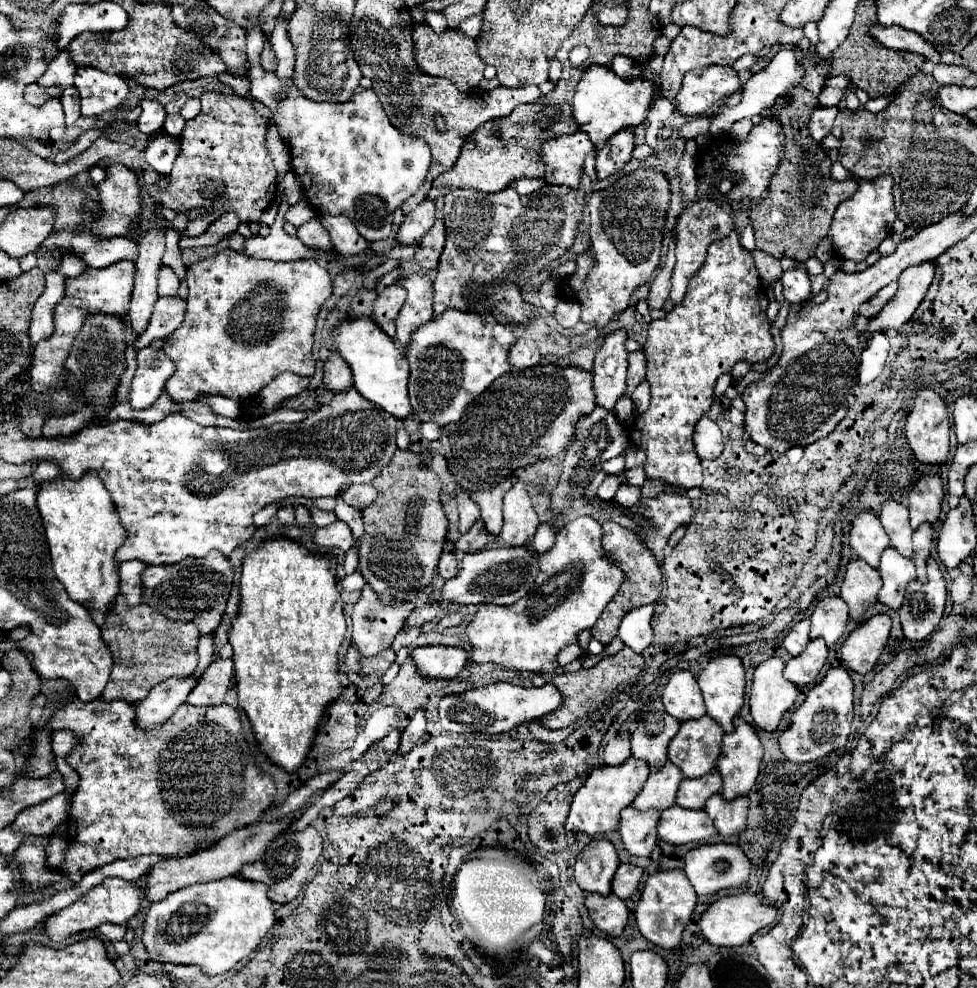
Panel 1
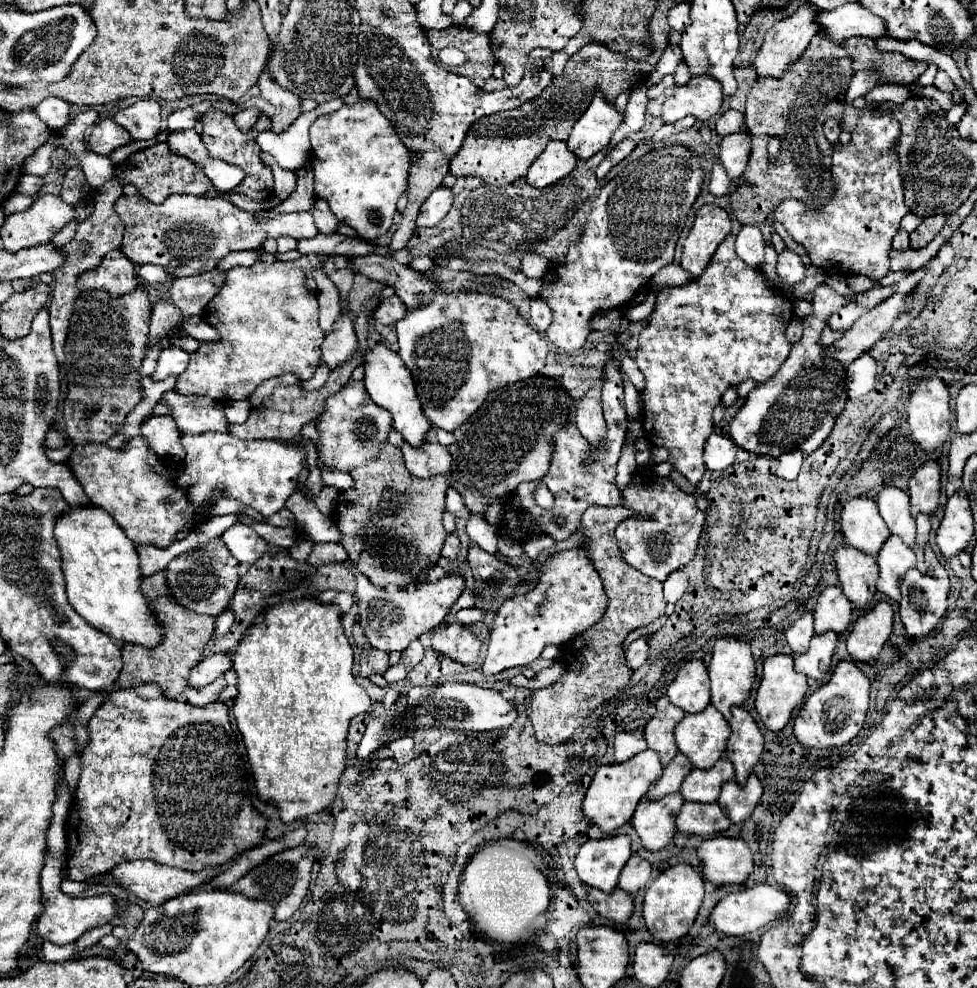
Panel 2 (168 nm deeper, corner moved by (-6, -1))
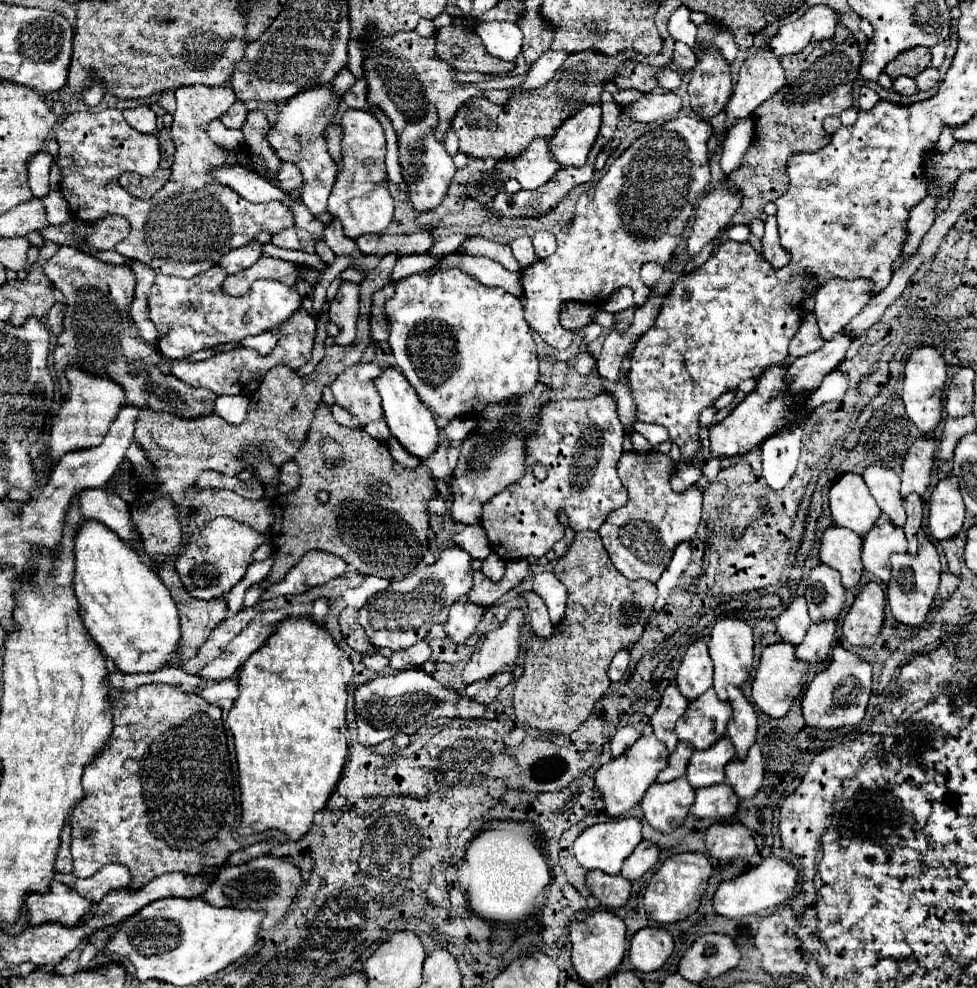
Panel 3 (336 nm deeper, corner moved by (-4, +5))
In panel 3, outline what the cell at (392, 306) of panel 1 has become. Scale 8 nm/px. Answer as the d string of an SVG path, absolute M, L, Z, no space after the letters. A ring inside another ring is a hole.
M381 289L373 295L373 307L371 307L371 335L375 341L387 341L389 337L389 321L385 315L385 301L393 297L393 293L385 293L387 289Z

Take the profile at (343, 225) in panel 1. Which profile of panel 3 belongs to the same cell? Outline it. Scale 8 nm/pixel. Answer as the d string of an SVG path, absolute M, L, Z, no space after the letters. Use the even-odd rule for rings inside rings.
M317 87L317 89L303 91L291 97L287 105L279 109L277 121L271 125L269 135L267 135L279 159L299 165L303 179L305 179L305 189L303 189L301 199L315 217L319 217L321 213L327 213L327 199L329 199L331 185L337 175L337 165L329 157L327 143L323 139L323 129L333 121L337 113L337 105L339 105L339 99L331 95L329 87Z

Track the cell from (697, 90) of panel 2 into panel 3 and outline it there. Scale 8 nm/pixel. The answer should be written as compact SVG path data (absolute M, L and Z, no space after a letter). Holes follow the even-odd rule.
M647 93L639 101L625 105L623 111L629 113L635 121L653 123L677 117L677 111L681 111L681 107L683 99L677 93Z

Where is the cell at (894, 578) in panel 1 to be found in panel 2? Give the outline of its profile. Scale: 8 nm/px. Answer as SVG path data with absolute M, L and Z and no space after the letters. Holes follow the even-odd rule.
M889 535L881 551L877 553L877 565L879 565L877 591L881 591L893 601L899 601L901 599L899 581L907 569L915 567L913 549L907 547L897 535Z

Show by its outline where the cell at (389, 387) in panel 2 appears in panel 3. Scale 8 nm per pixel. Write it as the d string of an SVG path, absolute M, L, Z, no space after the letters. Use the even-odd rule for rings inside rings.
M387 367L383 373L375 379L375 389L383 399L383 411L385 411L385 421L393 433L393 437L415 457L427 459L439 443L439 427L435 425L433 413L419 401L419 395L411 387L411 383L395 369Z

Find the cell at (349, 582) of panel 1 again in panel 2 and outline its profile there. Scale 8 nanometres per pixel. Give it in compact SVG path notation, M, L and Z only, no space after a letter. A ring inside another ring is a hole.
M337 593L333 603L339 607L341 615L345 615L351 609L351 605L353 605L353 595L349 595L349 593Z

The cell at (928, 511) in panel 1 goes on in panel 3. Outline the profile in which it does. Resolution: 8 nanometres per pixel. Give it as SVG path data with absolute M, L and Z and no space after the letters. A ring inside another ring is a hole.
M917 439L905 457L903 473L901 473L901 497L909 493L923 495L931 481L933 469L933 455L935 455L935 441L933 439Z

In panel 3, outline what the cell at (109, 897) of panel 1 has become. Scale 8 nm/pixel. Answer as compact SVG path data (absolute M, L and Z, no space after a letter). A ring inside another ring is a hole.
M53 881L51 889L45 895L29 895L27 911L31 915L31 925L45 923L61 923L61 925L77 925L81 917L91 907L91 901L81 897L73 887L65 887L63 883Z

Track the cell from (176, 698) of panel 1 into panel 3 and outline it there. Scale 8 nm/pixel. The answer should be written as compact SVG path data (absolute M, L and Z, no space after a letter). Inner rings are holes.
M257 623L257 625L249 625L245 627L229 645L227 649L213 659L209 665L205 665L199 675L203 679L223 679L223 677L231 677L237 667L253 653L257 651L265 639L271 635L271 629L275 625L273 623Z

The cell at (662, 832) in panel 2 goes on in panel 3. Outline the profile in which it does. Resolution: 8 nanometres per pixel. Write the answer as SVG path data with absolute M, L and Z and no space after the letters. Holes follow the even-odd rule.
M679 777L671 783L653 783L651 789L643 795L639 803L643 819L661 833L675 831L687 817L689 807L693 803L695 791L691 789L685 777Z

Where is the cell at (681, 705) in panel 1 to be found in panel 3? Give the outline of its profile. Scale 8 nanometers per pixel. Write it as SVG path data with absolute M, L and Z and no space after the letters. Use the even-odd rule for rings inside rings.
M703 641L689 645L677 671L677 687L687 701L697 699L713 685L713 661Z

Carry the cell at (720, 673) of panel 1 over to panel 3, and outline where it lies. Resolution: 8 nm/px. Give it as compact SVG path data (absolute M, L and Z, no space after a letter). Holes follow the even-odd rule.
M721 619L715 623L711 631L711 641L709 641L709 655L715 665L715 681L713 689L721 701L727 701L727 685L741 687L753 669L753 631L751 625L743 619Z

